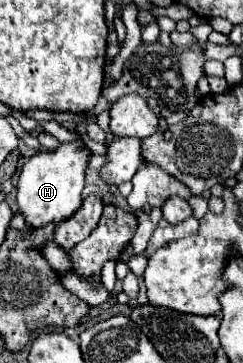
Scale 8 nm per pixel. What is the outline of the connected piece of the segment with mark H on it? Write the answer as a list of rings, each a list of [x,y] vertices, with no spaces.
[[[62,143],[54,151],[40,151],[32,155],[20,171],[16,203],[20,213],[30,227],[44,227],[48,223],[62,223],[70,219],[82,203],[82,187],[84,187],[84,171],[88,165],[90,151],[84,143]]]

